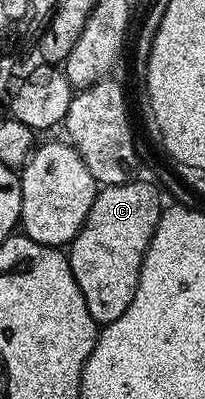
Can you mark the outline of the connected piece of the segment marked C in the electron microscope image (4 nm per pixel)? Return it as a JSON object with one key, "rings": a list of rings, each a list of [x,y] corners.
{"rings":[[[139,178],[127,184],[103,185],[96,193],[94,206],[90,206],[90,214],[86,214],[82,230],[78,230],[72,243],[67,245],[66,255],[74,282],[78,282],[78,290],[82,290],[82,298],[86,298],[86,310],[90,310],[90,318],[94,318],[97,325],[122,318],[126,306],[134,302],[140,267],[162,211],[154,188]]]}

